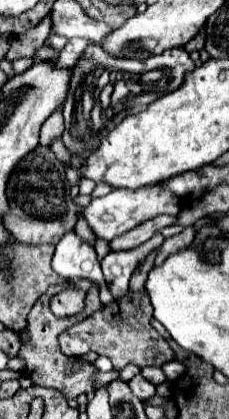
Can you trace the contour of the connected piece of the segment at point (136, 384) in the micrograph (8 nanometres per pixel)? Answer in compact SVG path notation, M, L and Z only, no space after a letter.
M135 375L135 377L129 381L129 387L131 387L133 395L135 395L139 401L149 401L151 397L155 397L155 385L149 383L143 375Z

